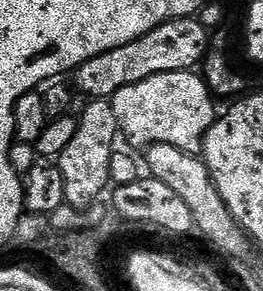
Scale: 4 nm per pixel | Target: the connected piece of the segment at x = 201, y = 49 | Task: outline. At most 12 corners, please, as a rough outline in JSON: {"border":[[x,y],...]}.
{"border":[[183,16],[74,73],[106,100],[154,74],[199,69],[210,32]]}

